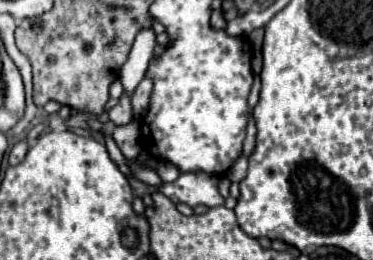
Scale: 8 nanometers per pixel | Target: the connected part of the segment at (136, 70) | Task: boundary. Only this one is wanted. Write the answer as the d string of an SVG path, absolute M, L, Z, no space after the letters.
M143 28L133 46L131 46L131 52L127 56L127 62L123 64L121 68L121 74L119 74L119 80L123 84L123 88L127 90L127 94L133 94L135 88L139 86L139 82L143 80L147 68L149 68L149 62L153 58L153 50L157 46L157 36L153 32L153 28Z

